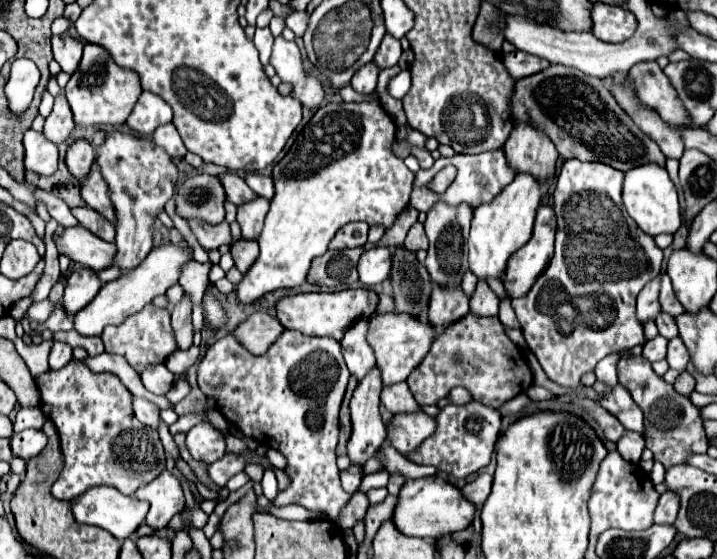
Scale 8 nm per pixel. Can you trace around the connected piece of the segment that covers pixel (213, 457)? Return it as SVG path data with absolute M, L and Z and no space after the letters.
M202 421L188 431L186 445L196 461L214 463L226 455L224 435L218 429L214 429L208 421Z

